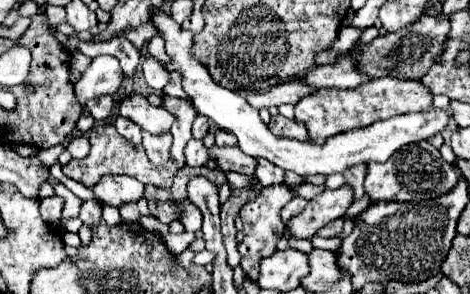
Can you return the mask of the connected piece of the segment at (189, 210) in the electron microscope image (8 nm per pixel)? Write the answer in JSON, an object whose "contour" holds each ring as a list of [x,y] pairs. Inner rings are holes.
{"contour":[[[184,200],[178,206],[182,210],[180,222],[184,224],[184,228],[190,230],[190,232],[198,232],[202,228],[202,214],[200,214],[200,210],[190,200]]]}

